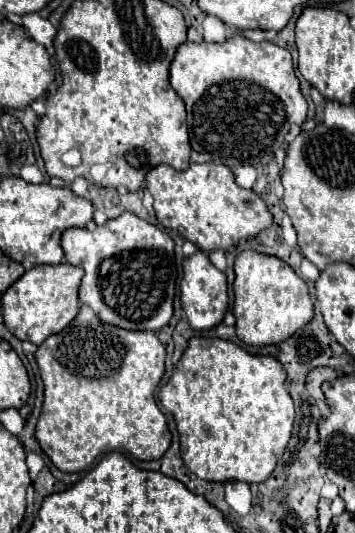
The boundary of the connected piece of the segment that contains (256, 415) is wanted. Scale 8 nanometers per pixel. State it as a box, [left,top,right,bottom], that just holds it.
[158,336,294,482]

